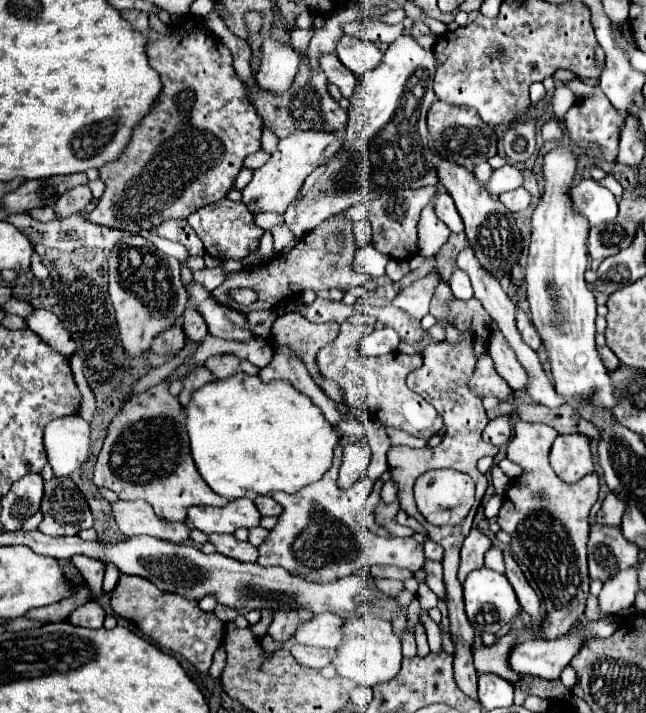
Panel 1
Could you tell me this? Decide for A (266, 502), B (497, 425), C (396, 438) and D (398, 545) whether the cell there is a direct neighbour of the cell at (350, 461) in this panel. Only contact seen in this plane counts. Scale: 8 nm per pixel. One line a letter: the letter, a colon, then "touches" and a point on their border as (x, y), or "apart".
A: apart
B: apart
C: apart
D: touches (338, 473)

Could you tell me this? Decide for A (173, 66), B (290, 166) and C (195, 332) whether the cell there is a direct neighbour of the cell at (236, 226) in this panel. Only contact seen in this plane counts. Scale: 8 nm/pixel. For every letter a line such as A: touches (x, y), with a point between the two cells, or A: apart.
A: touches (204, 206)
B: touches (247, 207)
C: apart

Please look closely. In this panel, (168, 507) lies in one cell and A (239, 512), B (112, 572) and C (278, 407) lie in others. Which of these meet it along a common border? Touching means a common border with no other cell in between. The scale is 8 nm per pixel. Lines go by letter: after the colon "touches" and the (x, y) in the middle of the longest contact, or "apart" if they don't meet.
A: touches (205, 505)
B: apart
C: touches (193, 460)

